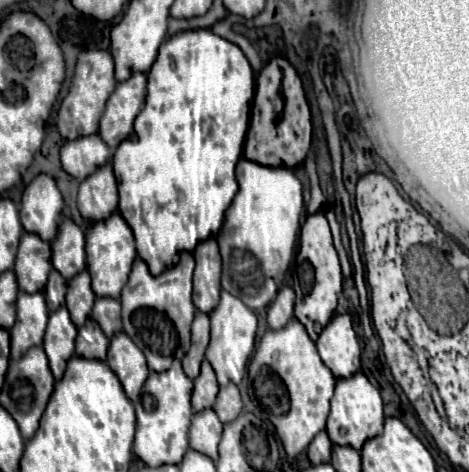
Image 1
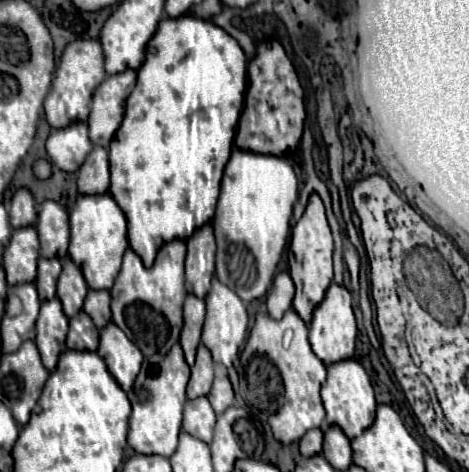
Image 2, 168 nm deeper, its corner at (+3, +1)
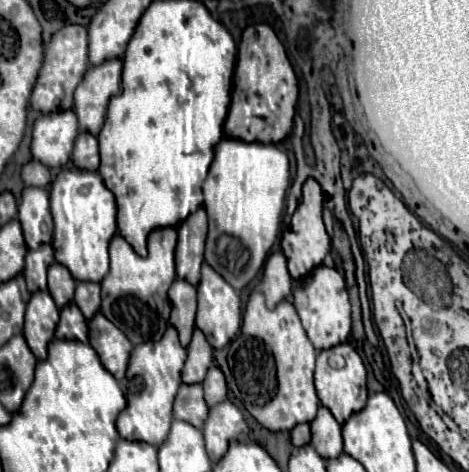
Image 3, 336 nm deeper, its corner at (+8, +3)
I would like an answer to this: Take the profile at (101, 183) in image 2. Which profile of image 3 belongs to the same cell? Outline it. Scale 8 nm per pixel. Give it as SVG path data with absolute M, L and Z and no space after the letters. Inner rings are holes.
M80 133L74 141L74 151L72 151L72 161L80 169L92 169L96 171L100 165L100 155L98 155L98 139L92 133Z

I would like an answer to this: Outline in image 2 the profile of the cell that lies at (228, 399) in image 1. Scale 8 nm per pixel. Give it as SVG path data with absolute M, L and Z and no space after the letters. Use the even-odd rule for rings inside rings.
M223 373L223 375L217 375L215 381L213 381L213 387L211 387L211 393L207 395L211 407L215 409L217 415L221 415L227 407L233 405L235 401L235 393L231 389L231 381L229 377Z

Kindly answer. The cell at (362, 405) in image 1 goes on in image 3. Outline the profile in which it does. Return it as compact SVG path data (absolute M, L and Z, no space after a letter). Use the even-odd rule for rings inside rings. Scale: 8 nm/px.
M340 343L330 349L322 349L316 357L314 385L320 397L320 403L332 411L338 423L344 423L352 413L360 411L366 405L366 367L350 343Z

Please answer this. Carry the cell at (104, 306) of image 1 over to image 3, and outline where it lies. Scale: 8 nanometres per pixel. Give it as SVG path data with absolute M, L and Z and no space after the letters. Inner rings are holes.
M78 283L74 291L74 303L80 307L86 319L92 319L100 309L100 285L98 283Z

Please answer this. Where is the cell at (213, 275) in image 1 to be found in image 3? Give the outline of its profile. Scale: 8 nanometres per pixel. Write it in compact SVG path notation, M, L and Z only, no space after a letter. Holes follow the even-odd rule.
M198 207L178 225L178 245L174 251L176 275L192 285L198 285L200 281L206 231L208 231L208 219L202 207Z

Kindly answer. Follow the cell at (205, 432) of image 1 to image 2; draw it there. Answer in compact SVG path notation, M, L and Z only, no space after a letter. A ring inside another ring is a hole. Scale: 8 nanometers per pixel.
M207 397L193 399L185 403L183 411L183 429L201 439L203 443L211 443L213 439L213 429L215 429L215 411Z

